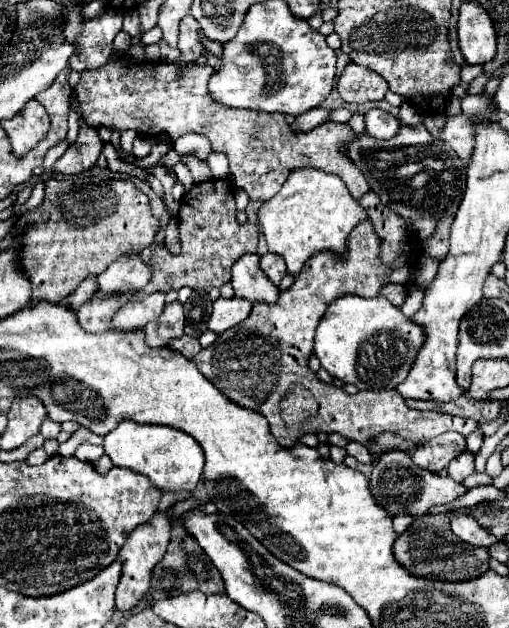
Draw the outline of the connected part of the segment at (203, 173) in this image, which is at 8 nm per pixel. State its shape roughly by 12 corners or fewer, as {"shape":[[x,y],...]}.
{"shape":[[182,157],[196,183],[212,177],[208,163]]}

